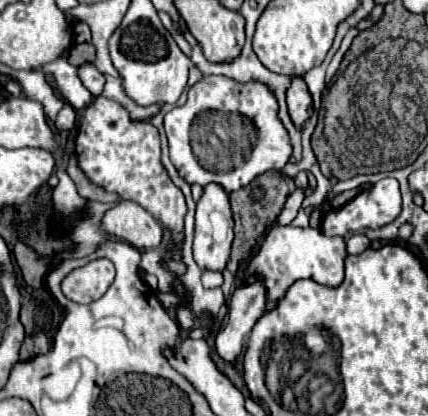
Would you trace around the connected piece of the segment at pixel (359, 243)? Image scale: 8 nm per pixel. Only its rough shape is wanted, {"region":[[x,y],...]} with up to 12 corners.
{"region":[[351,235],[345,239],[347,253],[365,251],[371,241],[365,235]]}

